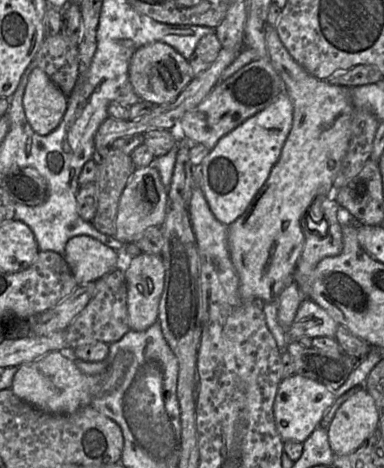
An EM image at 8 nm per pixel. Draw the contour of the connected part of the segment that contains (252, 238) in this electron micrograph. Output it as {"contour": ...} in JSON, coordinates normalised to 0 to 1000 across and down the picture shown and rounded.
{"contour":[[[693,56],[695,122],[737,177],[740,194],[763,224],[760,274],[690,393],[659,423],[643,449],[594,483],[602,558],[622,592],[622,628],[635,643],[719,645],[732,622],[758,603],[792,528],[786,468],[802,444],[828,425],[857,417],[867,387],[901,329],[911,297],[919,224],[909,188],[865,182],[807,160],[755,120],[716,58]]]}

